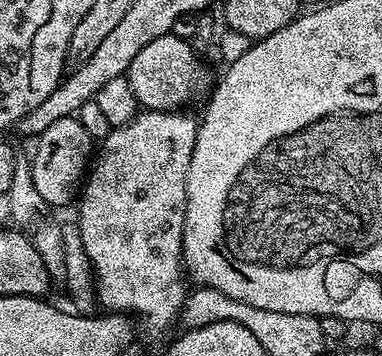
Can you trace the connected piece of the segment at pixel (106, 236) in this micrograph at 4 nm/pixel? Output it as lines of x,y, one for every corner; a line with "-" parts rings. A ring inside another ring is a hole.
141,110
125,127
114,127
99,144
98,154
78,195
78,230
96,281
96,298
108,313
137,315
156,331
164,331
184,310
184,222
188,204
188,170
196,144
197,120
183,110

